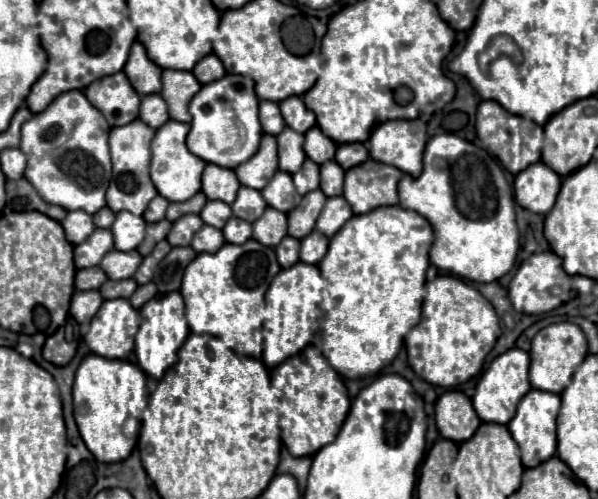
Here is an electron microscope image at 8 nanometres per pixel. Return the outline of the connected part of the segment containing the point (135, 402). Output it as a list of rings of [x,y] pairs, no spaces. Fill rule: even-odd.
[[[89,353],[77,373],[73,385],[73,409],[79,433],[87,449],[101,463],[115,463],[129,457],[135,447],[135,439],[123,433],[123,423],[129,417],[139,419],[141,411],[147,407],[147,377],[145,373],[123,359],[107,359],[95,353]]]

